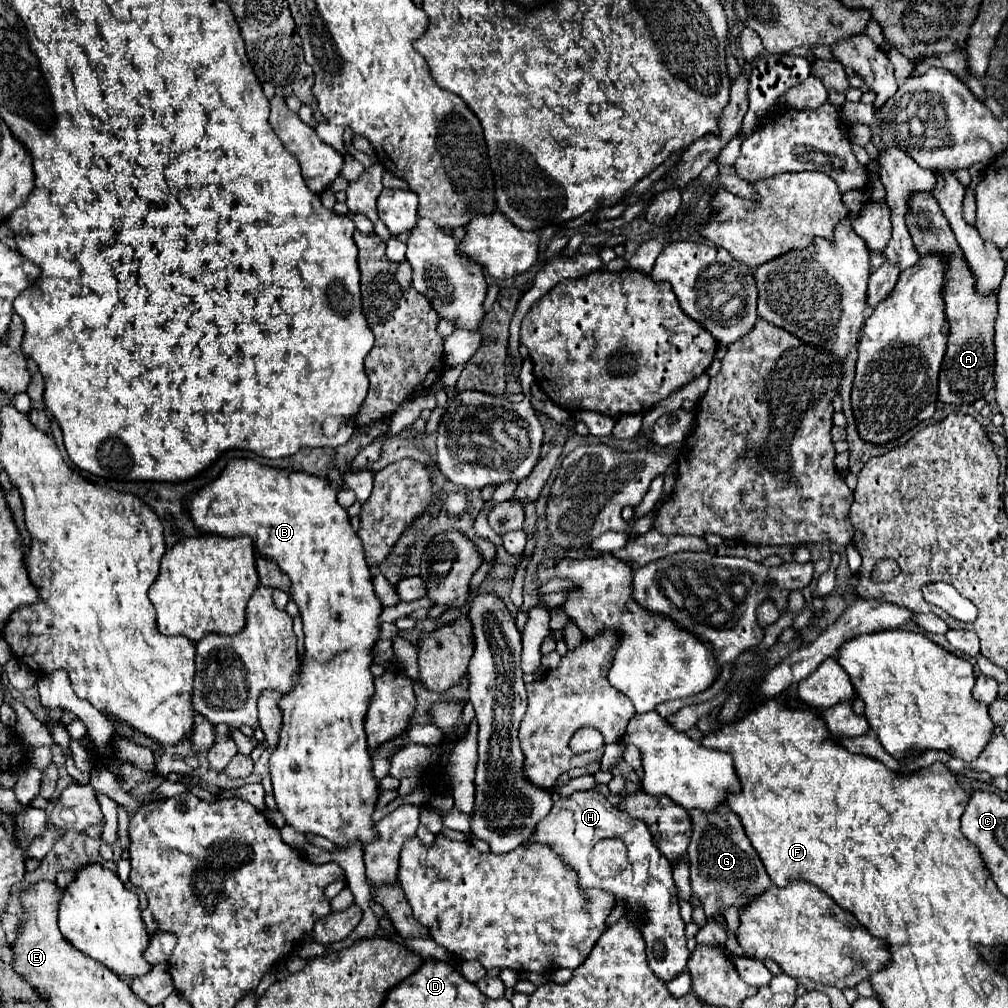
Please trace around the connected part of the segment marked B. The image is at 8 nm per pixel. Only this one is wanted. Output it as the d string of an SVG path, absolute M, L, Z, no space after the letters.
M233 459L225 471L209 485L187 497L191 519L203 533L223 537L247 535L253 539L257 551L273 559L283 573L289 575L289 595L299 607L305 631L305 657L293 689L279 699L283 713L283 727L279 745L269 759L273 797L277 809L299 833L315 833L337 847L349 847L355 841L361 845L375 839L375 825L371 813L375 811L379 789L373 779L373 763L365 739L365 713L373 697L373 647L379 639L379 615L383 605L375 595L369 565L365 561L359 535L349 523L347 511L337 503L337 491L321 477L303 471L283 471L263 467L253 459Z

